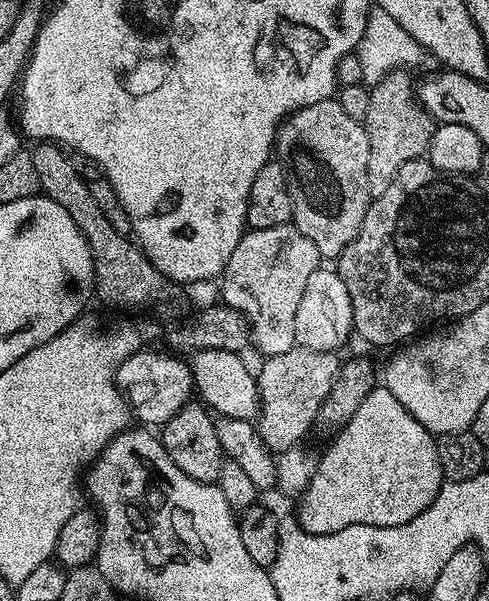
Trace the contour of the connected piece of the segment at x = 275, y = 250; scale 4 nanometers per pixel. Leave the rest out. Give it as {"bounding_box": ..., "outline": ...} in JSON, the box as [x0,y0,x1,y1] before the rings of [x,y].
{"bounding_box":[220,223,320,358],"outline":[[[293,223],[280,227],[250,229],[243,232],[240,243],[236,243],[236,251],[232,251],[232,259],[228,259],[220,278],[222,284],[220,301],[221,304],[246,316],[253,348],[255,350],[258,348],[263,358],[284,355],[284,351],[295,348],[296,307],[300,307],[304,287],[308,287],[308,275],[312,275],[318,268],[320,258],[316,251],[316,243],[312,243],[308,235],[300,235],[300,231]]]}

